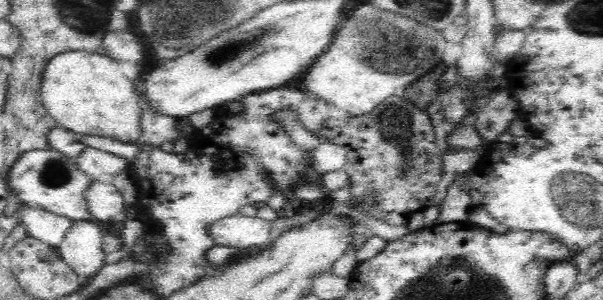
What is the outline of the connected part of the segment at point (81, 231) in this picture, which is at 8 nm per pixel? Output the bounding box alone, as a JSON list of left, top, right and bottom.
[58,219,111,279]

